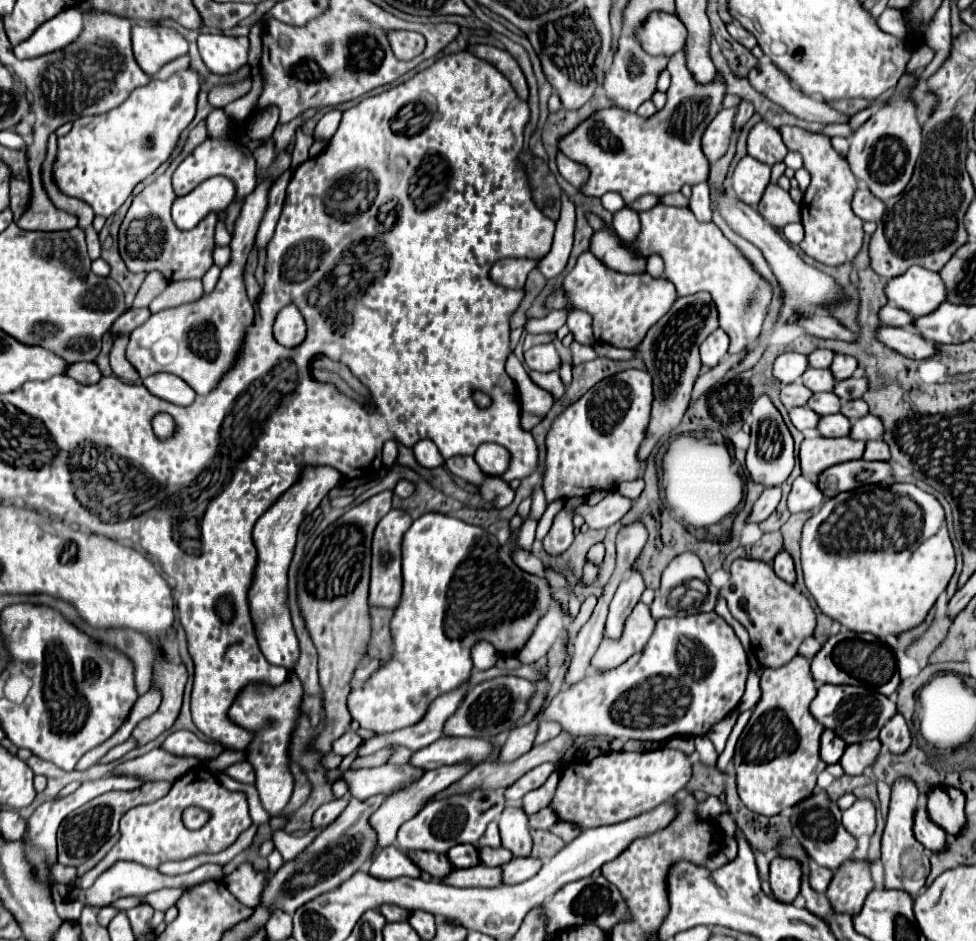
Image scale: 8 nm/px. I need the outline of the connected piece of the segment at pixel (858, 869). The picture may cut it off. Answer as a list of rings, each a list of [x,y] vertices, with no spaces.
[[[854,857],[848,861],[848,865],[840,865],[840,869],[834,871],[834,877],[826,891],[834,913],[860,913],[868,893],[876,887],[870,875],[870,865],[872,863],[868,859],[860,861]]]

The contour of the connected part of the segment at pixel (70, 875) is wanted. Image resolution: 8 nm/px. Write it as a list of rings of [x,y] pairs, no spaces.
[[[54,861],[50,865],[50,875],[54,877],[54,881],[62,883],[62,885],[70,885],[76,881],[76,869],[74,867],[64,867],[64,865],[58,865],[58,861]]]

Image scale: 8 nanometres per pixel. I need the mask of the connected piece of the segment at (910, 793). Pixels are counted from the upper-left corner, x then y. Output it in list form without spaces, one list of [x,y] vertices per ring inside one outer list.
[[[898,779],[892,785],[892,801],[890,801],[890,813],[882,835],[882,865],[884,865],[884,889],[900,889],[910,893],[912,897],[918,895],[918,891],[924,887],[926,877],[930,873],[930,851],[920,845],[912,833],[912,821],[916,813],[916,799],[918,789],[908,779]]]

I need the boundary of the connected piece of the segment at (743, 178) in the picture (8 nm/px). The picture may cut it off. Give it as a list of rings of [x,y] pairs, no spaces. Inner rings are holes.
[[[750,155],[740,159],[740,163],[736,165],[734,175],[732,175],[732,187],[744,203],[756,207],[760,203],[762,193],[768,187],[768,183],[770,183],[768,165],[764,165],[762,161],[756,161]]]

